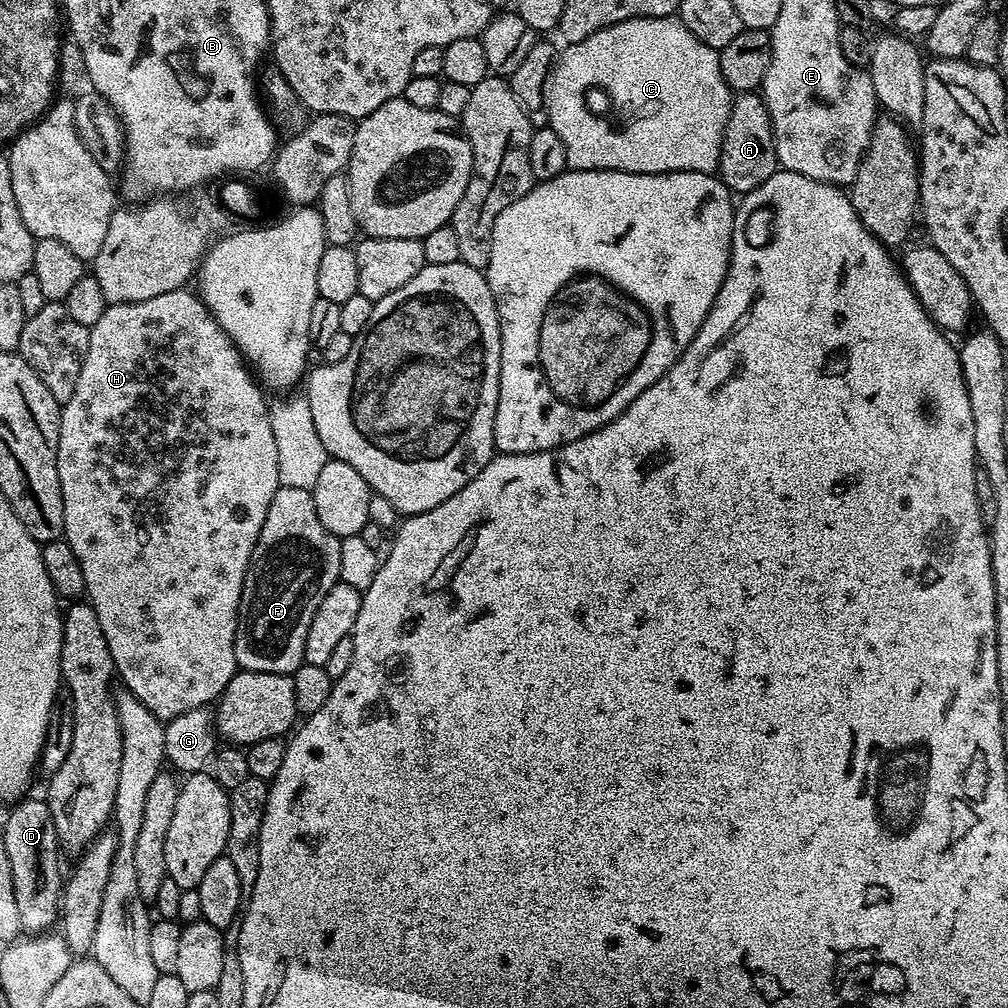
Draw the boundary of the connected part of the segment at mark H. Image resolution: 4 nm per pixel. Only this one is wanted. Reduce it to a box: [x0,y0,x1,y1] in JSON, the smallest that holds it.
[56,288,280,722]

